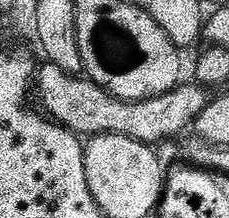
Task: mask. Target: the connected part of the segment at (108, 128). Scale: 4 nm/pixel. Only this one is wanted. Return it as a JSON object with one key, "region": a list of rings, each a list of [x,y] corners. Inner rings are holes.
{"region":[[[47,62],[39,65],[34,92],[37,97],[40,95],[39,107],[51,119],[81,138],[118,134],[149,146],[160,146],[163,140],[172,140],[187,128],[189,131],[202,110],[206,110],[210,99],[209,93],[201,85],[184,82],[166,94],[149,100],[123,100],[95,84],[87,75],[67,72]]]}

